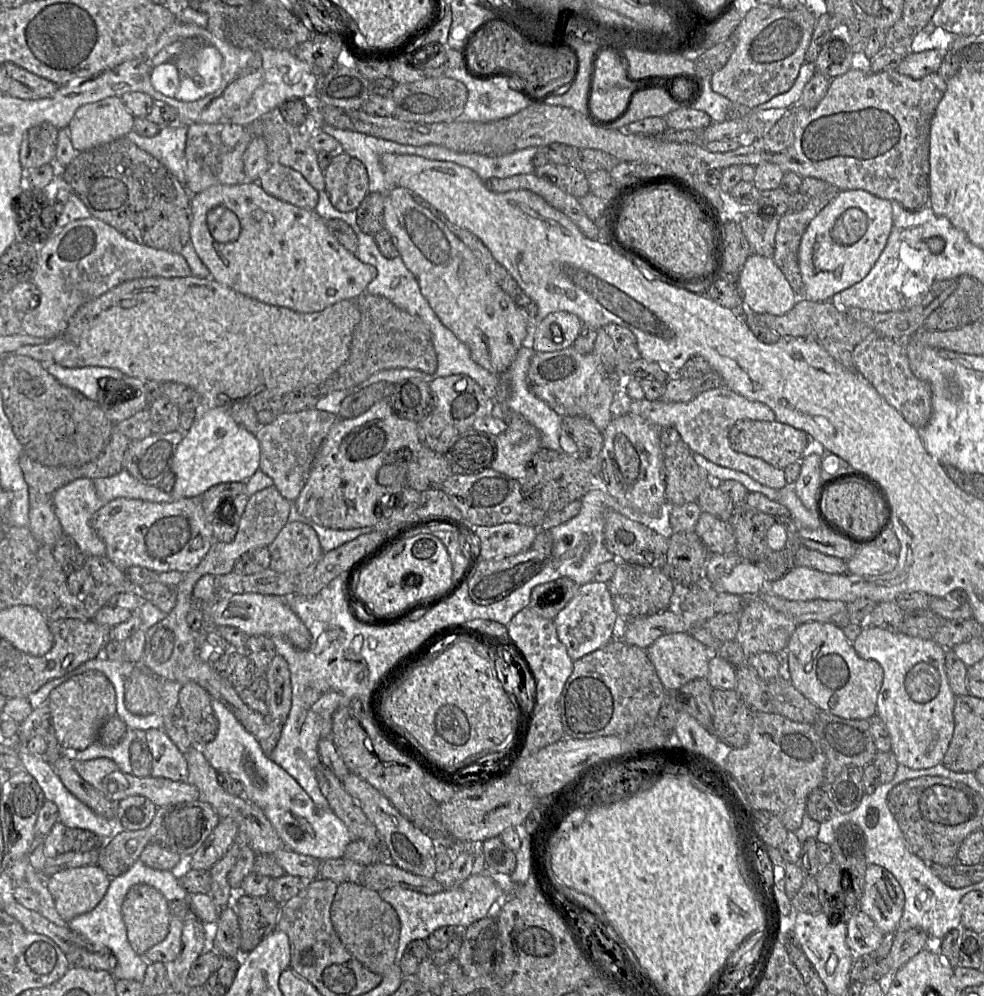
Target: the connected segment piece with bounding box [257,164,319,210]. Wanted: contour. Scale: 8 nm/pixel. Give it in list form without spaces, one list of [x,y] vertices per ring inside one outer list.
[[[271,164],[257,182],[267,194],[297,207],[314,210],[318,203],[318,191],[288,166]]]

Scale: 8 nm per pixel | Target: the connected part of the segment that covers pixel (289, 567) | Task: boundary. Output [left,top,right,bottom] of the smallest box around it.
[267,522,324,573]

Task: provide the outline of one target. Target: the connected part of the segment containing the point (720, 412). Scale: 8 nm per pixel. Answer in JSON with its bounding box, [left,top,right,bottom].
[611,380,787,490]

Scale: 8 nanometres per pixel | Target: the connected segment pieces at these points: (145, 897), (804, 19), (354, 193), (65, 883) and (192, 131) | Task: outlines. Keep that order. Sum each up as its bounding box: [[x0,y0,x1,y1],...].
[[122,884,170,956],[711,3,816,109],[324,151,369,212],[46,865,111,921],[185,124,253,195]]

